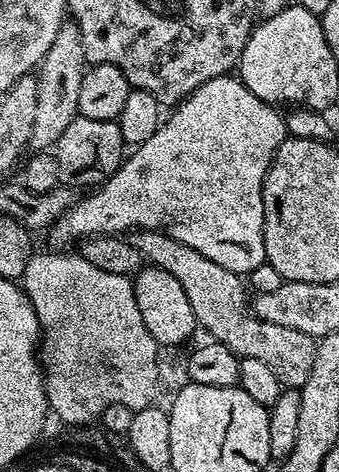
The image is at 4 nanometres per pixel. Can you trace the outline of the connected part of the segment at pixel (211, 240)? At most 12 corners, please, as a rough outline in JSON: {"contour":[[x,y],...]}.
{"contour":[[201,84],[55,242],[162,230],[249,276],[284,115]]}

